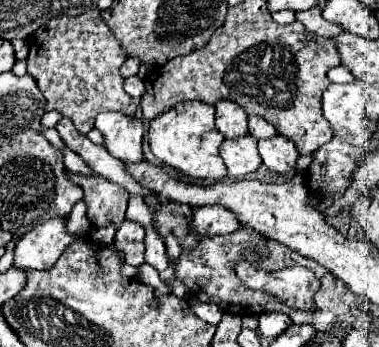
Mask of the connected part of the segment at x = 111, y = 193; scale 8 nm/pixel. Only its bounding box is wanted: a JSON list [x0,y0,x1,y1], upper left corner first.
[69,174,129,228]

